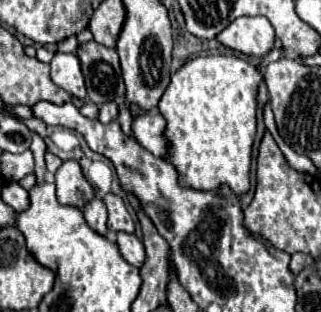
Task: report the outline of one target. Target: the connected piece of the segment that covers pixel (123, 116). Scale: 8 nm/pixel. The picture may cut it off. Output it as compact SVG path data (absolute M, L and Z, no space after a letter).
M126 103L120 107L118 123L120 123L120 127L122 127L122 131L124 131L124 133L132 135L132 129L130 129L130 125L132 125L132 117L130 117L130 111L128 111L128 105L126 105Z

